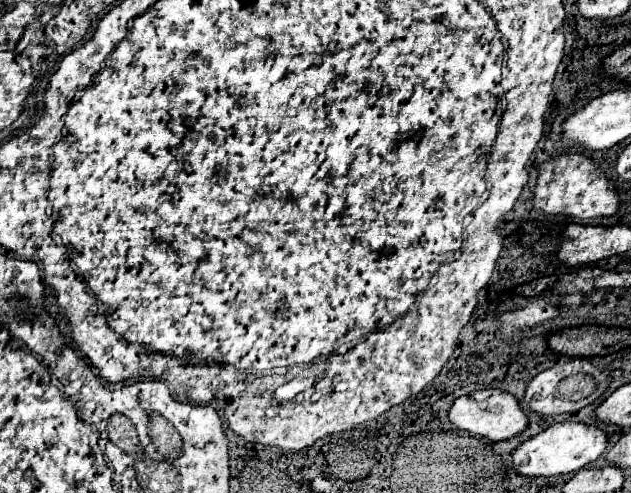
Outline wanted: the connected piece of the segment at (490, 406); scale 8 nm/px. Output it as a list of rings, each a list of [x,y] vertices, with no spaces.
[[[484,389],[456,399],[450,409],[450,421],[462,431],[488,437],[490,441],[506,441],[514,435],[520,435],[522,431],[528,429],[528,423],[530,423],[526,413],[520,409],[518,399],[500,389]]]

